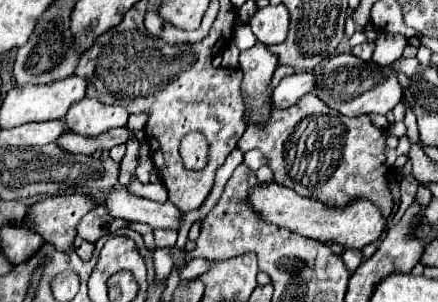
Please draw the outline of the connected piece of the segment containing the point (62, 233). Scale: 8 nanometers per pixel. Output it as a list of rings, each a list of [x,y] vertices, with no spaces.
[[[81,194],[71,196],[49,196],[41,202],[35,202],[27,208],[25,220],[19,224],[23,228],[35,230],[45,238],[45,242],[51,242],[59,250],[65,250],[73,244],[77,230],[75,226],[97,204]]]

